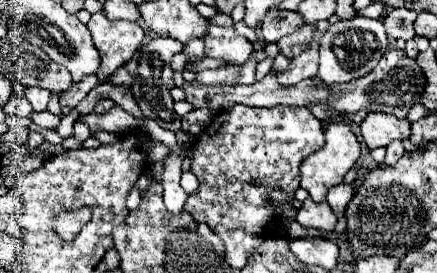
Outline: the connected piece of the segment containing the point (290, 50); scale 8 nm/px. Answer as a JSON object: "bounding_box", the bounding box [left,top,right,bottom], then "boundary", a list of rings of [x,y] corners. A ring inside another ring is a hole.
{"bounding_box":[278,24,314,60],"boundary":[[[304,24],[296,34],[290,34],[290,36],[280,38],[278,40],[280,54],[286,56],[288,60],[292,60],[298,52],[302,52],[302,48],[306,48],[306,44],[310,44],[312,32],[314,32],[314,26],[312,24]]]}

